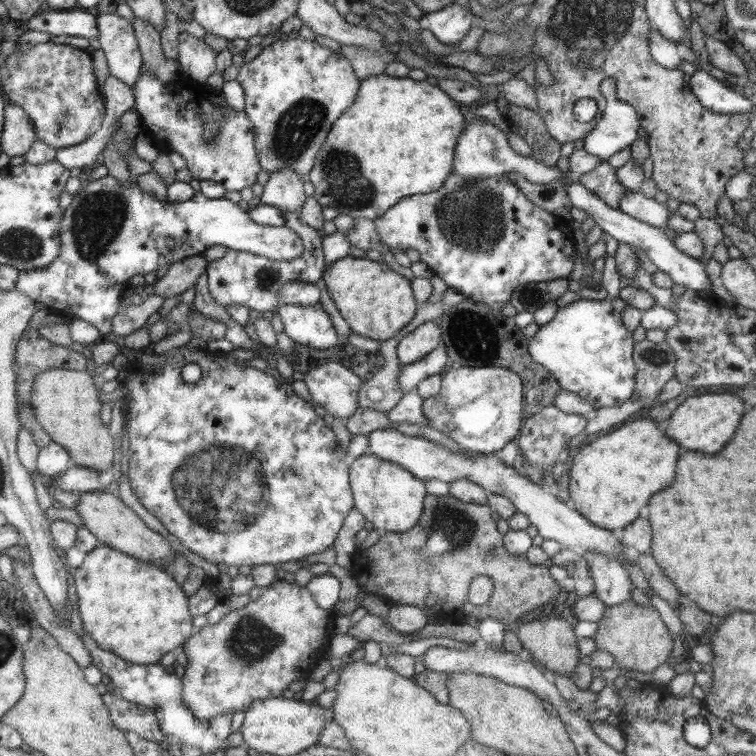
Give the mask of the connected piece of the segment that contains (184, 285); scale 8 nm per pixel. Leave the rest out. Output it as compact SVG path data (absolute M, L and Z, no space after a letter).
M203 254L183 258L168 266L168 271L153 284L152 294L167 298L181 295L195 285L195 280L206 272L207 263Z

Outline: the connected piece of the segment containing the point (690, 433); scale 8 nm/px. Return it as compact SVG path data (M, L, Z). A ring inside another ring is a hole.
M729 393L690 396L673 411L662 426L662 431L671 442L676 442L681 448L697 452L705 450L705 454L711 454L719 452L731 440L741 420L741 414L743 414L743 402L738 396Z

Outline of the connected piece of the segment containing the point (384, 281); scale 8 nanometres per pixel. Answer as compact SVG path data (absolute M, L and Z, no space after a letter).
M347 255L324 267L320 282L351 332L361 337L384 342L393 338L414 318L416 300L411 294L412 286L385 264Z

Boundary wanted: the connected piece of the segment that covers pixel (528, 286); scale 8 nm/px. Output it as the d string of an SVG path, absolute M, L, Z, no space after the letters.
M555 278L547 282L525 282L513 288L508 303L515 308L515 313L535 313L567 292L567 281L567 278Z

